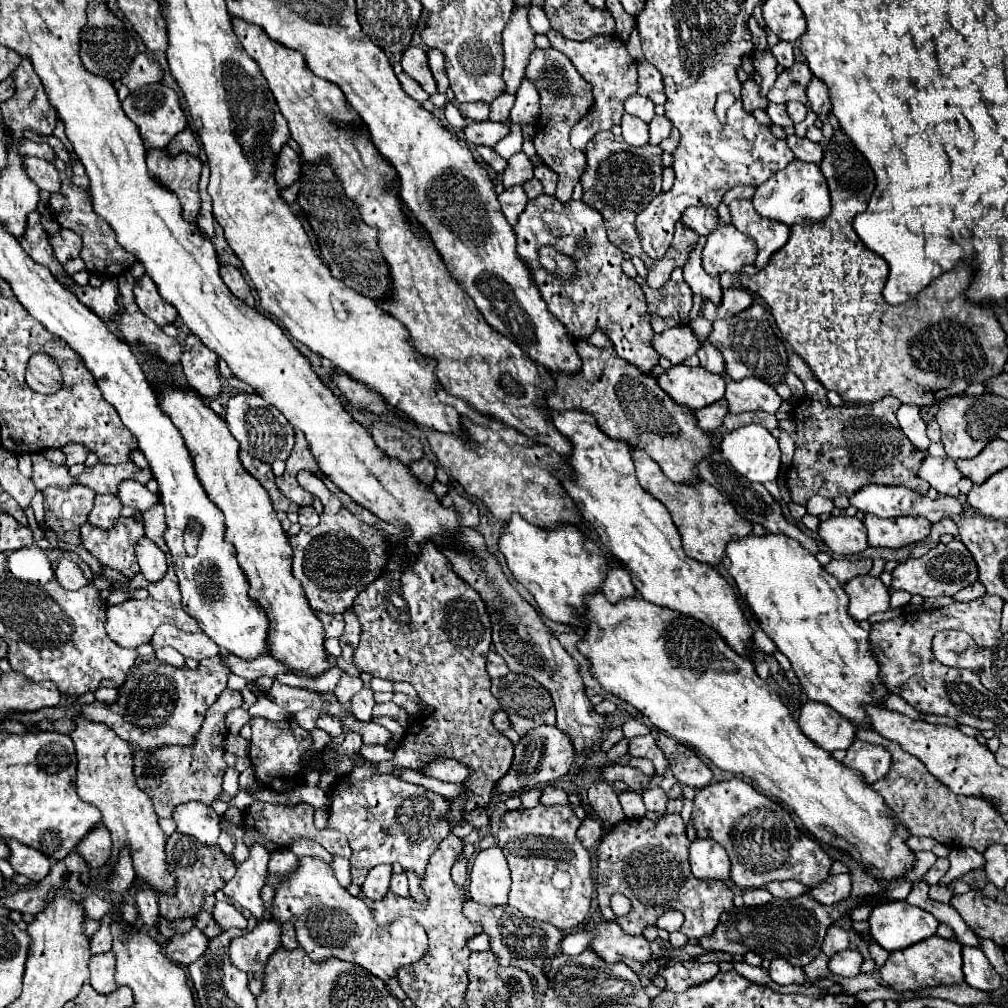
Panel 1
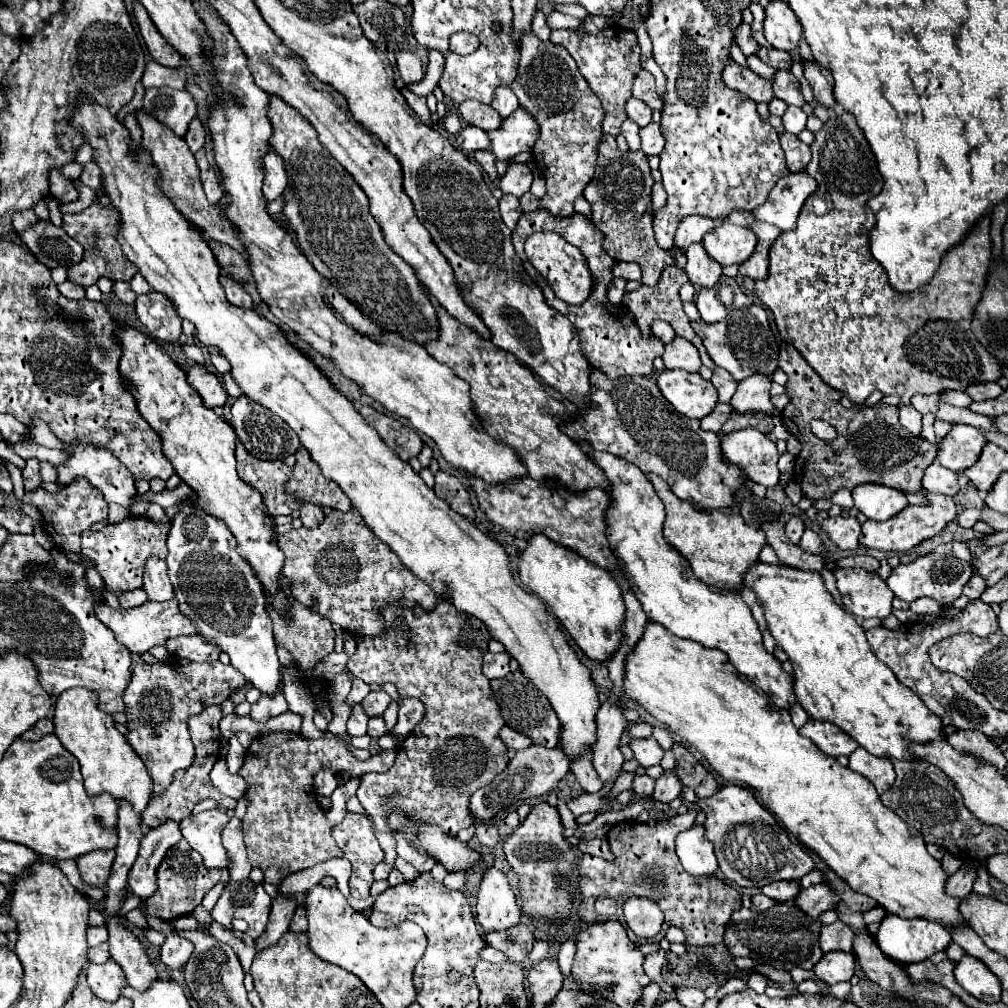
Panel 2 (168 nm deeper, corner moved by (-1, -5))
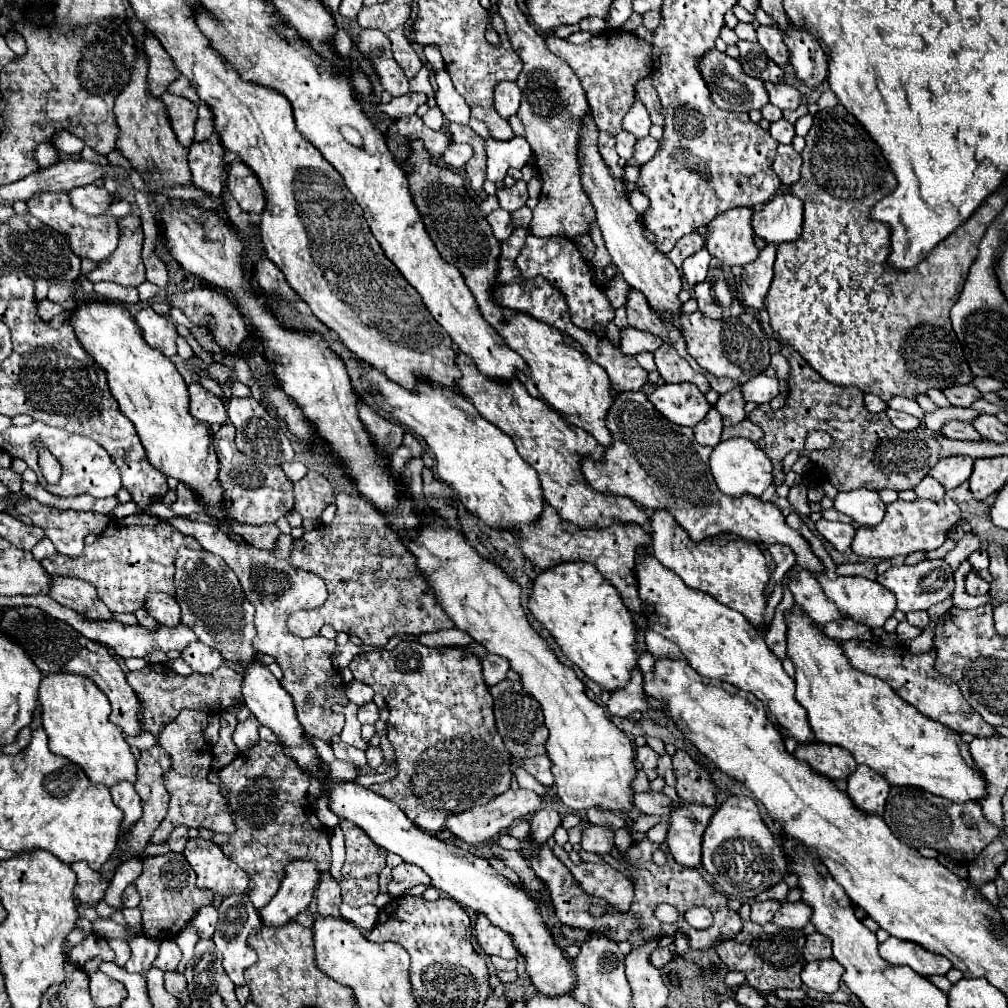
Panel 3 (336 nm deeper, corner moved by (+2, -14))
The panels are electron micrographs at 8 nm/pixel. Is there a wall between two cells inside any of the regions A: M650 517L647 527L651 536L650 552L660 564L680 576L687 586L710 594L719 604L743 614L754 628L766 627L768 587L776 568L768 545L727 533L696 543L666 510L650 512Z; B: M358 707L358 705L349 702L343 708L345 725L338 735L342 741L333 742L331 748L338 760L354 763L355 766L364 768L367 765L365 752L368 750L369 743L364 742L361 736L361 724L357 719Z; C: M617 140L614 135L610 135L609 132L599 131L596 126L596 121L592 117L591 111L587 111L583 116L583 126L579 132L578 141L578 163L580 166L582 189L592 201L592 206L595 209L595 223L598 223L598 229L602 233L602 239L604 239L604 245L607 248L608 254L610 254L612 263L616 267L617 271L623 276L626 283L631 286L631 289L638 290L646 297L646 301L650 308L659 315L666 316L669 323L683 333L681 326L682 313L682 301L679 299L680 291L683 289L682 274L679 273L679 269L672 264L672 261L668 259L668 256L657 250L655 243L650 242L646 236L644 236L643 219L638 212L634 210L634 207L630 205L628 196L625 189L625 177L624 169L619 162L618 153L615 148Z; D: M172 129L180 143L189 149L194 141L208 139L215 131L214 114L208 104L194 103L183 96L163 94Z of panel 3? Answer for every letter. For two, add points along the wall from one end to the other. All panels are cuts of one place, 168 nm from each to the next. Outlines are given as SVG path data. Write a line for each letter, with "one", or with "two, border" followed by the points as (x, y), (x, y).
A: one
B: two, border (341, 741), (360, 749), (364, 753)
C: two, border (599, 131), (598, 150), (601, 158), (609, 171), (623, 182)
D: two, border (197, 103), (197, 117), (193, 138), (195, 140)

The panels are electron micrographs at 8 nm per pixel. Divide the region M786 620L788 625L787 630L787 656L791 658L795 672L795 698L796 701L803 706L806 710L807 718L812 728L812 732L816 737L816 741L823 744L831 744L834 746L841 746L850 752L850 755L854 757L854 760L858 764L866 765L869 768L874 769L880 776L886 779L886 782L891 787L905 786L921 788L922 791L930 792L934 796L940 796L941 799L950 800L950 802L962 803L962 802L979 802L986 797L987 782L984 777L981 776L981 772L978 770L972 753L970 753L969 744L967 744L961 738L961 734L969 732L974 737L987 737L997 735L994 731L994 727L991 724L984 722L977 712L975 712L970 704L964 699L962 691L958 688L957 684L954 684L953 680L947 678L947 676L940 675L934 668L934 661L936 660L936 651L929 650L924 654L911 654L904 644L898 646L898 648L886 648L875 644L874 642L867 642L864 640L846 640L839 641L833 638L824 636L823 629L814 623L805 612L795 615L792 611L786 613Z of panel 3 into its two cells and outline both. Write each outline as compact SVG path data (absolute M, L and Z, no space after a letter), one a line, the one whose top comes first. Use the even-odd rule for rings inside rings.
M789 611L786 620L787 656L796 667L795 698L806 710L816 741L846 749L858 764L874 769L891 787L921 788L922 791L955 803L979 802L986 797L986 779L981 776L969 744L962 740L961 734L941 722L922 716L880 678L852 668L842 652L841 641L824 636L823 629L805 612L797 616Z
M864 640L841 641L842 652L850 666L856 671L870 676L876 676L888 684L902 700L905 700L918 710L922 716L931 718L935 722L941 722L944 726L951 728L957 734L969 732L974 737L987 737L997 735L991 724L984 722L977 712L964 699L962 691L947 676L940 675L934 668L936 651L929 650L924 654L911 654L904 644L898 648L886 648Z

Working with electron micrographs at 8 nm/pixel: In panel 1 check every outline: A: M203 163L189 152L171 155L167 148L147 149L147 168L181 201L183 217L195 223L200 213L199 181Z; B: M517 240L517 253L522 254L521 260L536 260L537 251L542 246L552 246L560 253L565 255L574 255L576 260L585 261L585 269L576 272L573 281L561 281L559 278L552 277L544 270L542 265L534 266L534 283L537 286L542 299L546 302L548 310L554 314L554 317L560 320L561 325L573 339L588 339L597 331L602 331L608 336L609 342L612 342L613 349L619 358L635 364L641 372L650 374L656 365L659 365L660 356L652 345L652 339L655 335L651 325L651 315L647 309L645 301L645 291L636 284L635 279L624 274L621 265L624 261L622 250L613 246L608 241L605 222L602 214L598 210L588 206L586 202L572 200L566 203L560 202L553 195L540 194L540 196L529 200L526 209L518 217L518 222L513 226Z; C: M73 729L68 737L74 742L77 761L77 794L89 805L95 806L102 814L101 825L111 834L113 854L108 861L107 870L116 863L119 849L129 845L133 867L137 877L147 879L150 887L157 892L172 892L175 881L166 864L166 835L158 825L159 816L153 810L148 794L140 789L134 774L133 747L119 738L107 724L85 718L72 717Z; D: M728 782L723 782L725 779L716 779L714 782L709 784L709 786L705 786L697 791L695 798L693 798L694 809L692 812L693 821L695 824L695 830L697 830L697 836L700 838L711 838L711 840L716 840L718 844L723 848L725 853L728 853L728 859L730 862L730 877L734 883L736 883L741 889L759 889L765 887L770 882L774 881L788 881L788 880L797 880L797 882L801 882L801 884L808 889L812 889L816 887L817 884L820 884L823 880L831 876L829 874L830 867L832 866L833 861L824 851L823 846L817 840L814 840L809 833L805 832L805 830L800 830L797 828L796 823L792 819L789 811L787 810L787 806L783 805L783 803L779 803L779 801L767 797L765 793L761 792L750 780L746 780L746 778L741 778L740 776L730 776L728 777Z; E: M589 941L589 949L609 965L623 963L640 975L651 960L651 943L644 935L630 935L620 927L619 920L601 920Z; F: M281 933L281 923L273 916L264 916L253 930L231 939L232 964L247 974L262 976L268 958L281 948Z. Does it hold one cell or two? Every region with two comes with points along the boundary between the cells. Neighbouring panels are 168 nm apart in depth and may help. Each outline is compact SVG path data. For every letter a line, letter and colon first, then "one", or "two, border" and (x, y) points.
A: one
B: one
C: one
D: one
E: one
F: one

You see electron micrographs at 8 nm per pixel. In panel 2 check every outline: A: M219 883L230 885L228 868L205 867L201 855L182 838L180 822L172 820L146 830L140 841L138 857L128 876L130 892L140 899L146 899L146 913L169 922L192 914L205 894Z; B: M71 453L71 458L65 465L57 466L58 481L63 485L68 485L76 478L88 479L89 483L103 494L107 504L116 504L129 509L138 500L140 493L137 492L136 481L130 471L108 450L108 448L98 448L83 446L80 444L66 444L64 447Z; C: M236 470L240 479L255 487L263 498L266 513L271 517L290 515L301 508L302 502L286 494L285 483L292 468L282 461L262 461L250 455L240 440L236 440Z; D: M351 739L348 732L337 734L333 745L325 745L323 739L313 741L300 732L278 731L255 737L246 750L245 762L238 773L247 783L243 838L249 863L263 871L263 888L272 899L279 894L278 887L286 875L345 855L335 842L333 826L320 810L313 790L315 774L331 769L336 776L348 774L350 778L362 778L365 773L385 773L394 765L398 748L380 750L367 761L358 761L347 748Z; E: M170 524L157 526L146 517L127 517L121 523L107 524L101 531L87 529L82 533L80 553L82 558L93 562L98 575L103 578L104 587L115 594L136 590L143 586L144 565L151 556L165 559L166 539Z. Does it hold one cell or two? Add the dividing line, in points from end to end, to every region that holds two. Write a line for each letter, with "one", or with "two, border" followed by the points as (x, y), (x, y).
A: two, border (181, 838), (165, 853), (160, 861), (155, 871), (157, 887), (146, 900)
B: one
C: one
D: one
E: one

